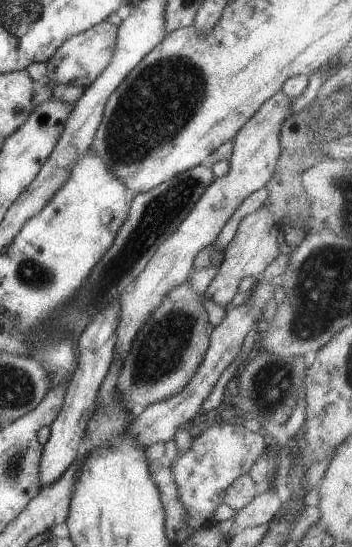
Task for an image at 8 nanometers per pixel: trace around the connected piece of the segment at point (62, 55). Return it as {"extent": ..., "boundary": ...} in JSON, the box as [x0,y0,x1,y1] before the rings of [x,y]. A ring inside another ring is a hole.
{"extent":[45,20,119,88],"boundary":[[[103,20],[87,31],[66,39],[61,47],[56,49],[54,56],[47,61],[48,83],[45,85],[52,88],[52,85],[57,82],[83,85],[94,82],[112,60],[119,28],[119,25]]]}

